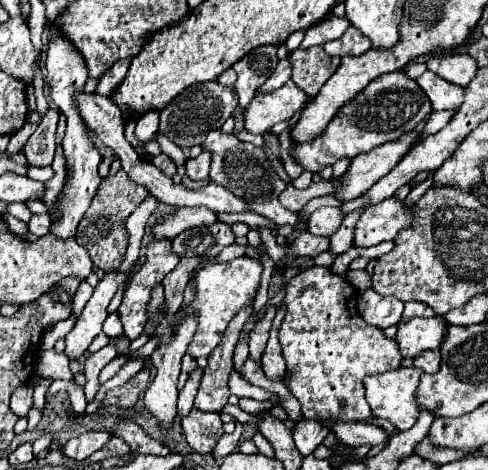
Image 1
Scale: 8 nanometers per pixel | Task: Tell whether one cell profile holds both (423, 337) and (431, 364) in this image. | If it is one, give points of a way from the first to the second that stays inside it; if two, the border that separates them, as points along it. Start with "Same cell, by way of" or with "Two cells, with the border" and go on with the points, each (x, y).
Two cells, with the border (414, 358), (420, 355), (420, 353), (429, 350), (440, 350)

